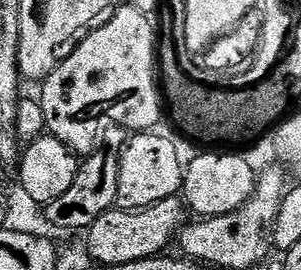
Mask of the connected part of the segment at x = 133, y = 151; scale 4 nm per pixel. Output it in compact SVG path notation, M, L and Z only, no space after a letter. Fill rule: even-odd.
M141 131L124 142L119 154L119 191L117 192L116 208L136 211L146 209L168 197L176 197L183 189L183 161L177 149L157 131Z

